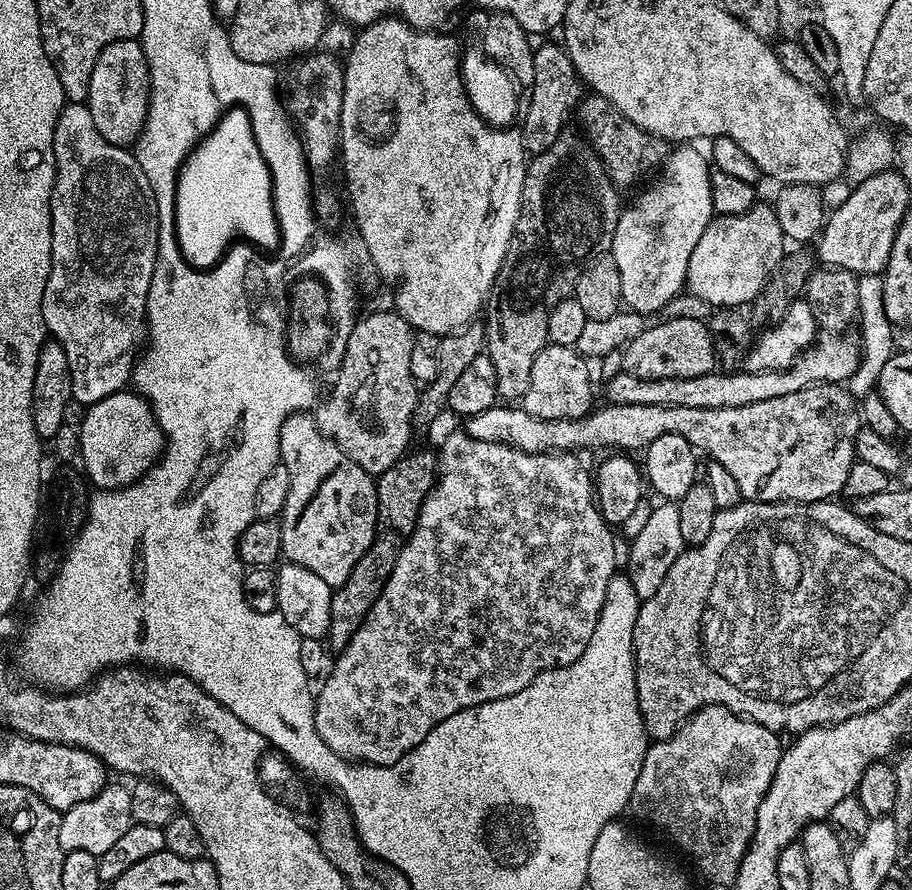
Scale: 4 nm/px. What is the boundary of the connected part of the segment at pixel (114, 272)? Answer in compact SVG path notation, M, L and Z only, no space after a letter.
M71 102L65 103L64 108L58 114L58 122L54 126L54 162L56 163L56 181L52 187L52 265L48 271L48 281L44 287L42 294L42 318L44 319L44 326L47 335L51 339L56 340L61 346L62 350L66 350L66 362L70 362L70 378L72 379L72 398L78 405L87 406L90 404L97 404L102 398L106 398L115 392L123 392L129 387L132 379L132 369L136 366L138 353L141 351L142 345L146 340L146 317L148 314L148 295L150 294L150 282L154 274L154 266L156 265L156 255L158 254L158 230L160 223L158 222L158 206L156 205L156 189L152 187L151 182L146 178L146 174L142 170L142 166L138 166L135 155L128 148L119 148L110 142L106 142L106 138L102 138L102 134L98 134L98 126L94 126L94 118L90 118L90 110L87 103L73 104Z

